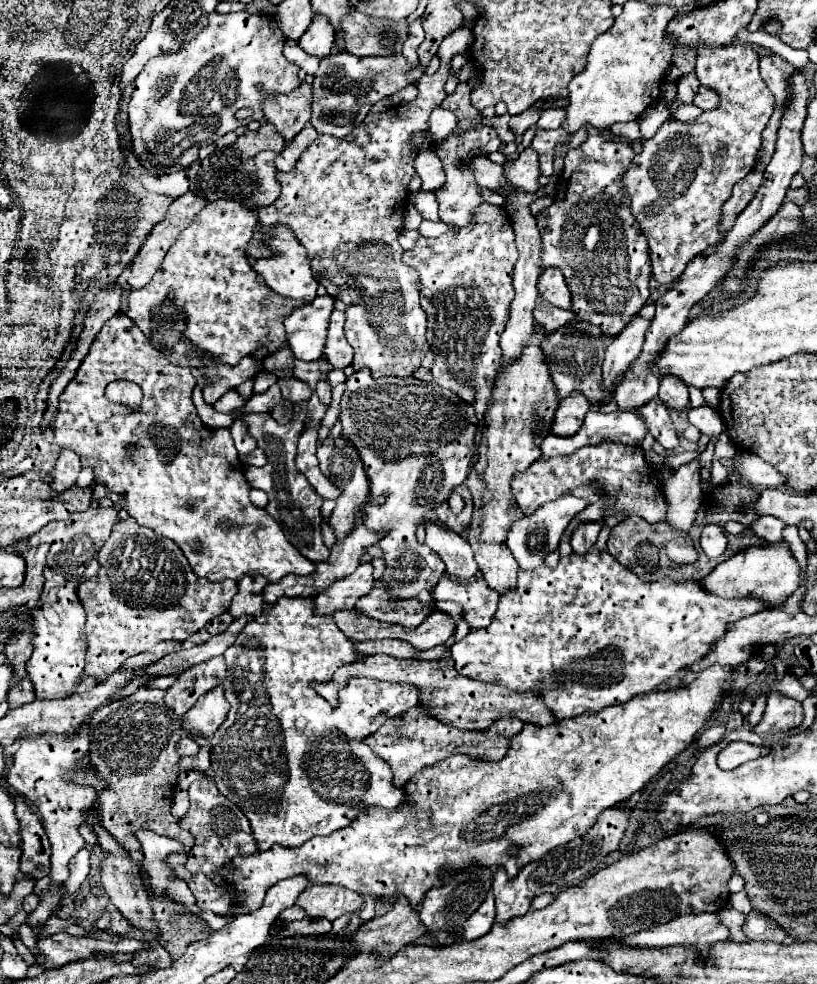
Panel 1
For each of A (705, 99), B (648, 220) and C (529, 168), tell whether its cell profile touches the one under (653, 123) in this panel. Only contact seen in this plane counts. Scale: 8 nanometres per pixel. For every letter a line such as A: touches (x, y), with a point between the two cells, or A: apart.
A: apart
B: touches (658, 128)
C: apart

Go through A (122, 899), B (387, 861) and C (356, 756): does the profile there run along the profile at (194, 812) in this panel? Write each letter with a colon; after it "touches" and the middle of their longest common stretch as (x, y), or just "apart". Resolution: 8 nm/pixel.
A: apart
B: touches (242, 855)
C: touches (240, 809)

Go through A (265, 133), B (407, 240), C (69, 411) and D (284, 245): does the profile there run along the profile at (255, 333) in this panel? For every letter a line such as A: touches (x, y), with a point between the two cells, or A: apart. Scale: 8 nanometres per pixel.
A: touches (228, 199)
B: apart
C: touches (137, 325)
D: touches (272, 289)

